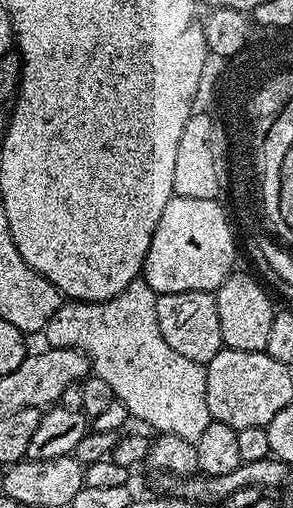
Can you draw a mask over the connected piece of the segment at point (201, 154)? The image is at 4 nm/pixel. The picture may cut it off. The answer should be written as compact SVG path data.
M190 113L183 127L183 135L179 135L179 147L175 151L174 194L187 199L216 201L226 192L229 183L228 169L228 135L220 120L213 113Z

